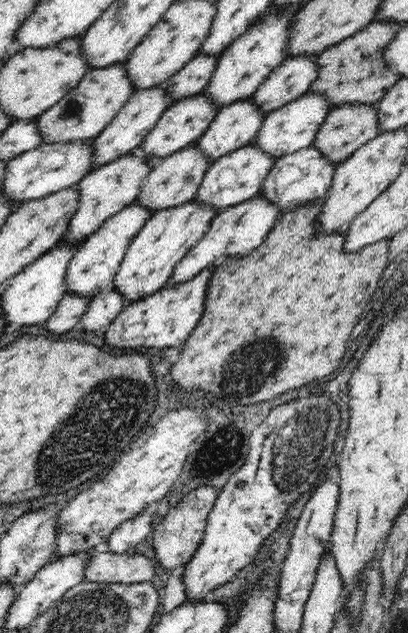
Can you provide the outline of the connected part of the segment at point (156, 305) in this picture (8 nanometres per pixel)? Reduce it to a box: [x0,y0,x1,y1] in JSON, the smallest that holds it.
[105,262,219,351]

